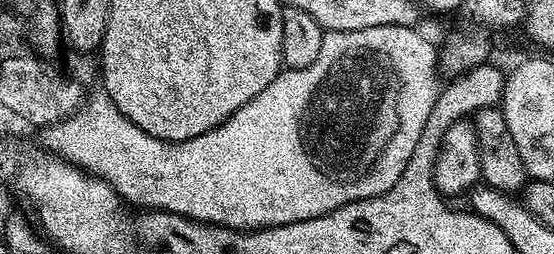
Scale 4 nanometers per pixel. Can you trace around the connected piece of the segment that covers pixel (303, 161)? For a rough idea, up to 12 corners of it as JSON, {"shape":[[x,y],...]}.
{"shape":[[420,28],[326,31],[195,139],[104,88],[40,144],[252,231],[383,195],[441,94]]}

